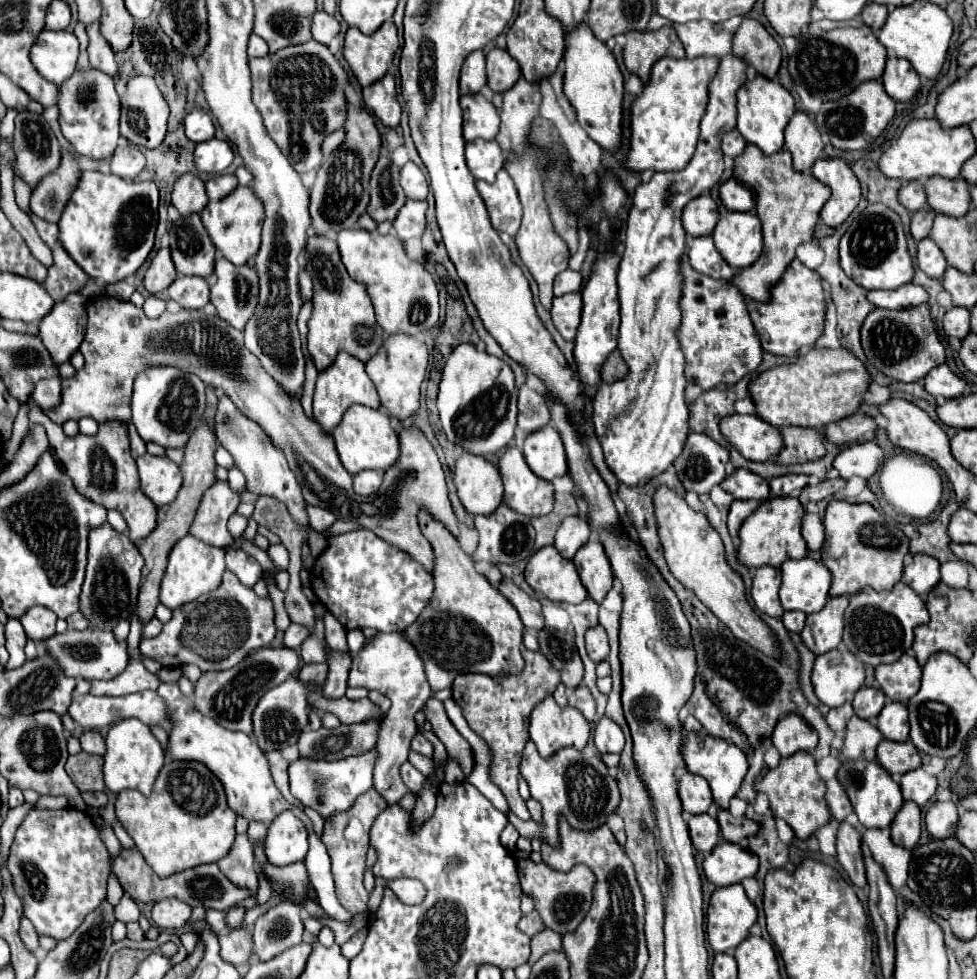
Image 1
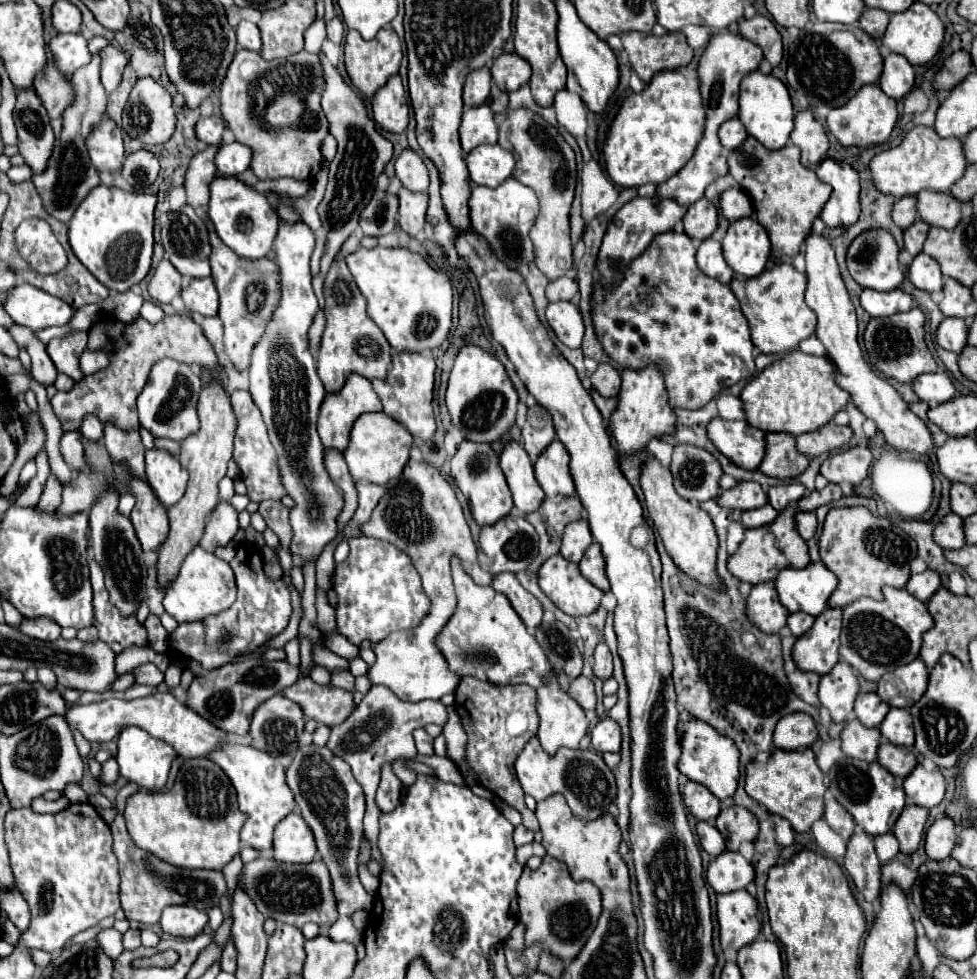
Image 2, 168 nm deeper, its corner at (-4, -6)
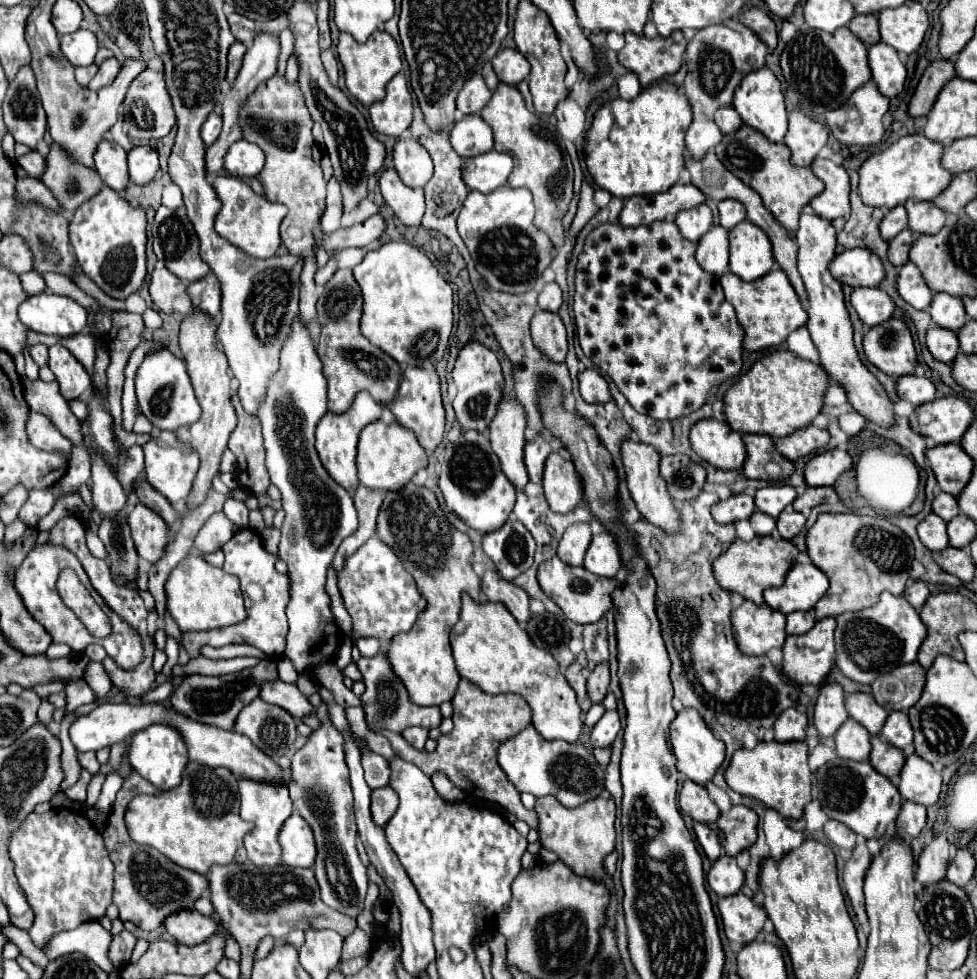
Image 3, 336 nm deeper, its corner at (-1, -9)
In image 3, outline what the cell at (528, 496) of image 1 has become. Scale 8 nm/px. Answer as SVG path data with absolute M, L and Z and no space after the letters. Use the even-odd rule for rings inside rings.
M503 398L489 426L489 438L493 452L501 460L503 472L509 476L511 484L517 490L523 490L529 482L525 464L523 464L523 446L525 446L525 412L515 398Z

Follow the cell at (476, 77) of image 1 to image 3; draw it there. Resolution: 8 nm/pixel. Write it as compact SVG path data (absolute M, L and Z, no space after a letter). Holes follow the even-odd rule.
M473 76L465 82L457 96L457 110L463 114L477 114L491 98L491 92L483 80L483 76Z

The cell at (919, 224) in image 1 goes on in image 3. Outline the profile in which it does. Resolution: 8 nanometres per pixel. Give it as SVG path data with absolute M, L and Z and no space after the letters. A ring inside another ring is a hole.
M909 228L901 230L891 242L889 242L889 260L893 266L903 266L909 262L909 250L913 244L913 232Z

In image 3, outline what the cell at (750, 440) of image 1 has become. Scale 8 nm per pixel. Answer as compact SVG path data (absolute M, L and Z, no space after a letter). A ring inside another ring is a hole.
M705 418L691 428L693 450L719 470L741 470L747 460L743 434L735 432L725 420Z

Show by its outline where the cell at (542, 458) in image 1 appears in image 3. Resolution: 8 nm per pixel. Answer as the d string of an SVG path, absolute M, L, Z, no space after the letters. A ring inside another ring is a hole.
M559 452L547 458L543 470L543 492L553 512L567 514L583 500L581 480L571 460L565 460Z

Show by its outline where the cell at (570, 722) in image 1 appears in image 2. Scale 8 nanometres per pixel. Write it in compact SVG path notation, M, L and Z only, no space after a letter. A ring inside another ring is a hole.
M456 557L452 561L452 577L458 595L458 609L438 635L438 647L442 647L450 671L458 673L460 677L472 675L480 681L486 679L494 685L530 685L538 693L540 729L536 737L540 739L546 753L554 755L558 747L578 749L582 737L588 733L584 709L560 689L552 663L538 641L526 631L526 625L522 625L522 619L514 613L510 601L506 601L506 597L500 593L494 593L490 587L476 585L472 577L464 573Z

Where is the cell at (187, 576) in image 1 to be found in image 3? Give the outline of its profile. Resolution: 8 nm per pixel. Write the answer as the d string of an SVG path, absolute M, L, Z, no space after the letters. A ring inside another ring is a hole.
M195 554L183 558L177 564L177 568L171 572L165 584L165 594L167 594L167 610L183 632L221 628L241 622L245 618L239 578L227 574L223 568L215 568L207 564L205 558Z

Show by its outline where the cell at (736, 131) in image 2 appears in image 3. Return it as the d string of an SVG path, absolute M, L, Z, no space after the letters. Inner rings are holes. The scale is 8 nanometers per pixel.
M727 106L727 108L719 108L715 112L715 124L719 126L719 130L723 134L731 134L731 132L737 132L741 128L741 116L735 112L733 106Z

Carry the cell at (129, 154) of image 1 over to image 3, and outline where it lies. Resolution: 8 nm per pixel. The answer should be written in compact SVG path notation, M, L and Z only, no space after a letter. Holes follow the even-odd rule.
M137 146L127 154L127 164L129 164L129 182L145 186L153 180L153 176L159 170L157 150L149 146Z

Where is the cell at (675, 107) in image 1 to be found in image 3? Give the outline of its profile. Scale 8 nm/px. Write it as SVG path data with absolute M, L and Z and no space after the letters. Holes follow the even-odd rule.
M655 82L645 88L635 100L617 98L605 104L593 118L593 124L585 138L585 160L593 180L619 198L657 194L671 188L685 166L685 132L691 124L691 104L685 94L671 82Z

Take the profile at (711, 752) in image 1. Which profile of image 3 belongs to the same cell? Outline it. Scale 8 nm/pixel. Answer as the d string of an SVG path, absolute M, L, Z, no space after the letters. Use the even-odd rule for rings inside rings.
M685 708L671 722L671 746L673 754L677 756L677 770L701 786L713 780L713 776L725 760L725 744L707 728L699 712L693 708Z

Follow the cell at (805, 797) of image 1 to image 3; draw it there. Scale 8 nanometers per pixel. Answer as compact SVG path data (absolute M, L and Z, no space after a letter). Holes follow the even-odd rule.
M759 742L753 750L737 750L731 758L731 764L725 772L727 784L739 792L741 796L751 796L759 802L763 802L767 808L777 810L787 820L801 820L805 806L811 802L811 770L807 766L807 744L805 742Z

